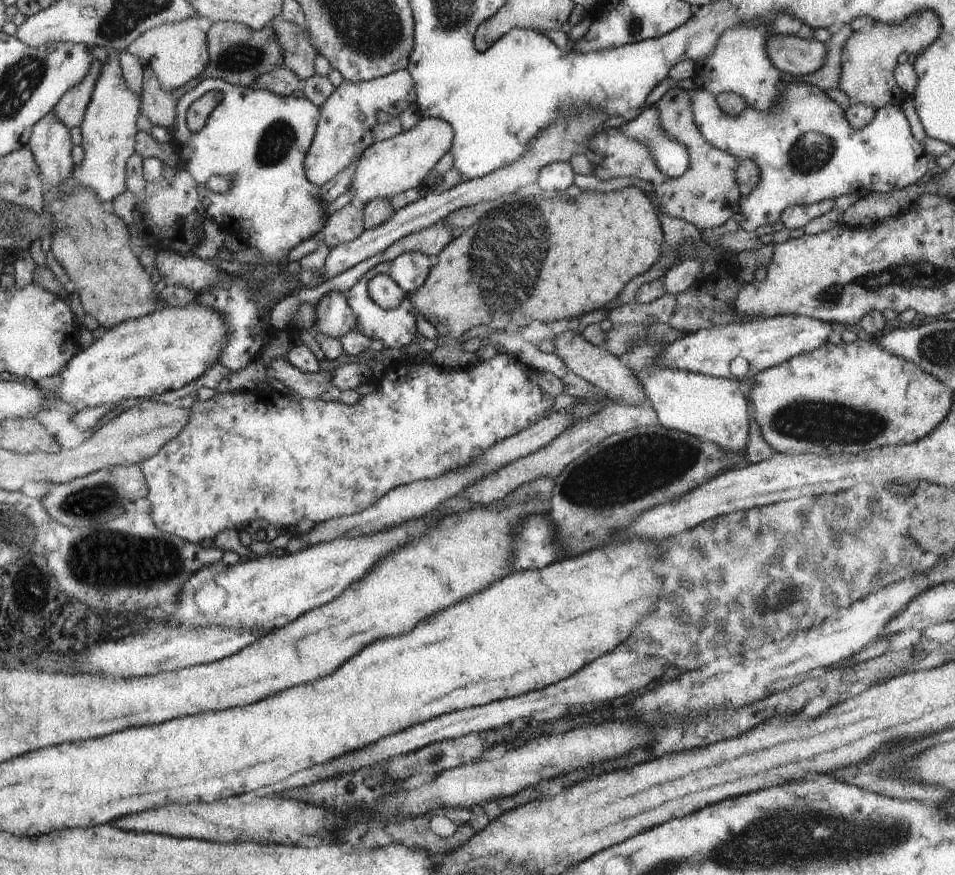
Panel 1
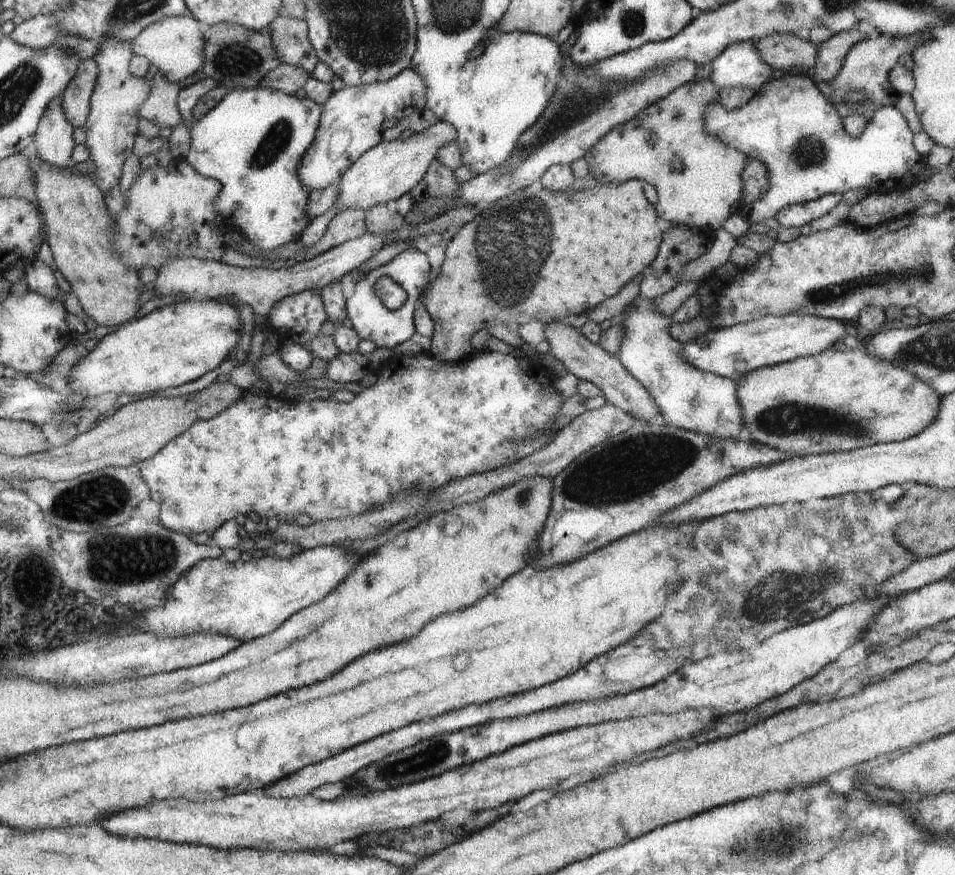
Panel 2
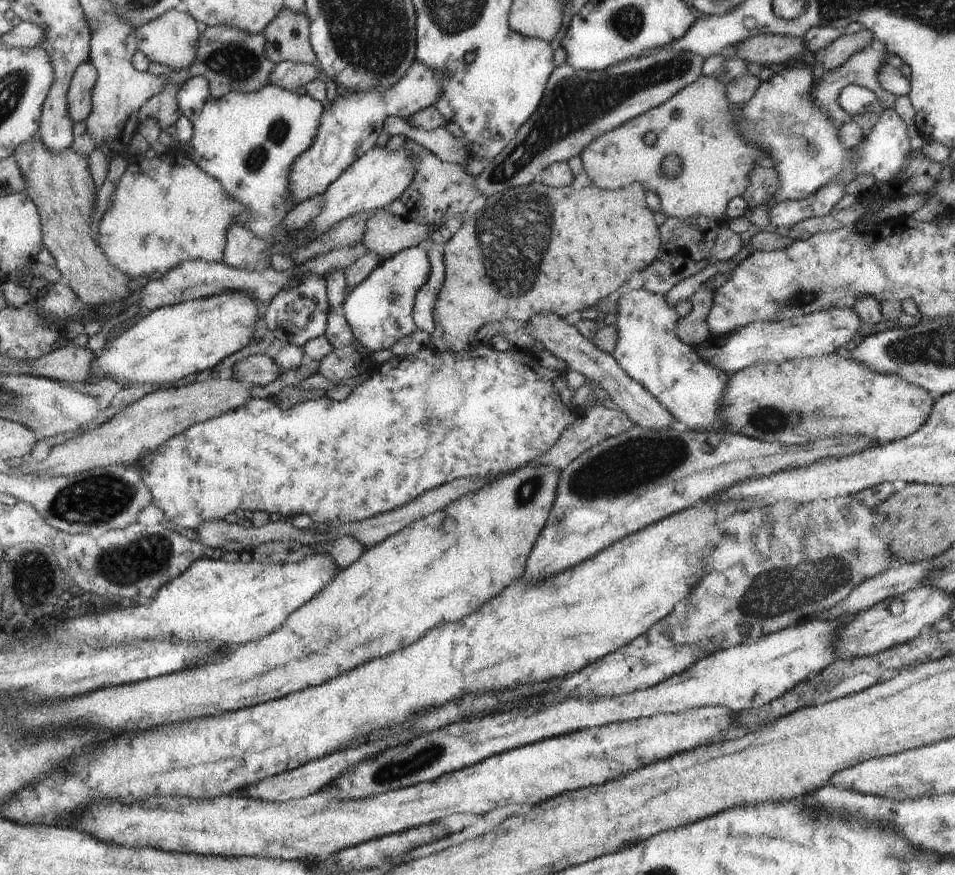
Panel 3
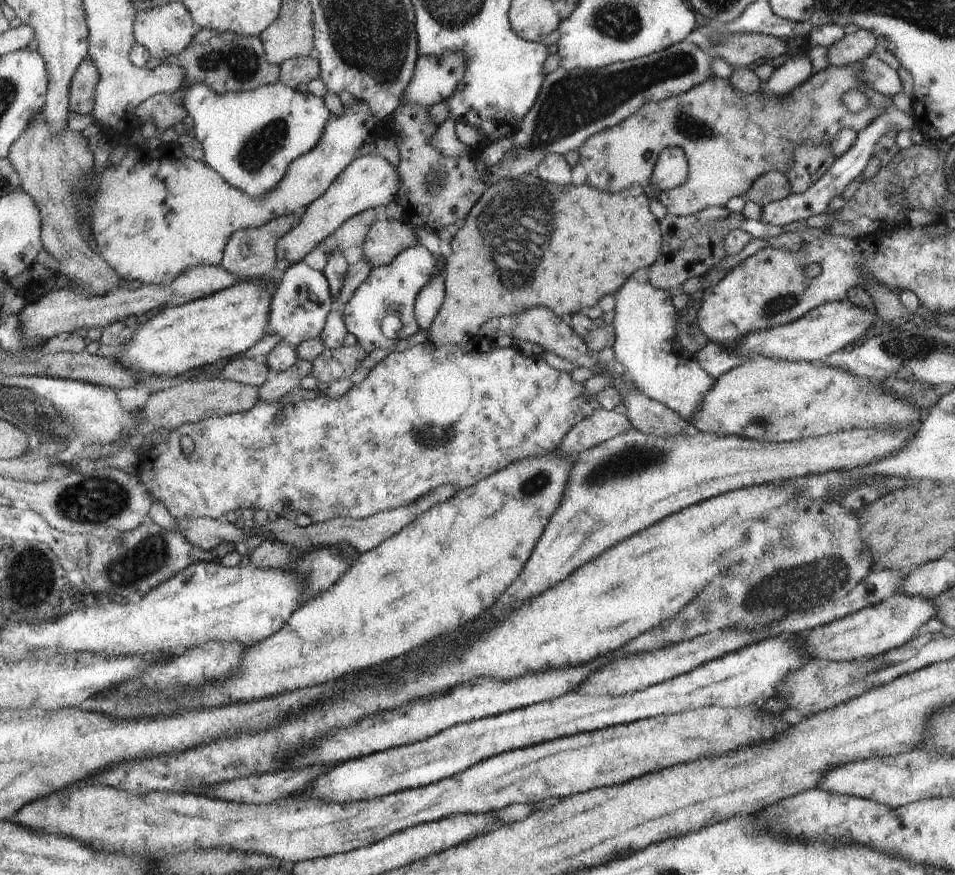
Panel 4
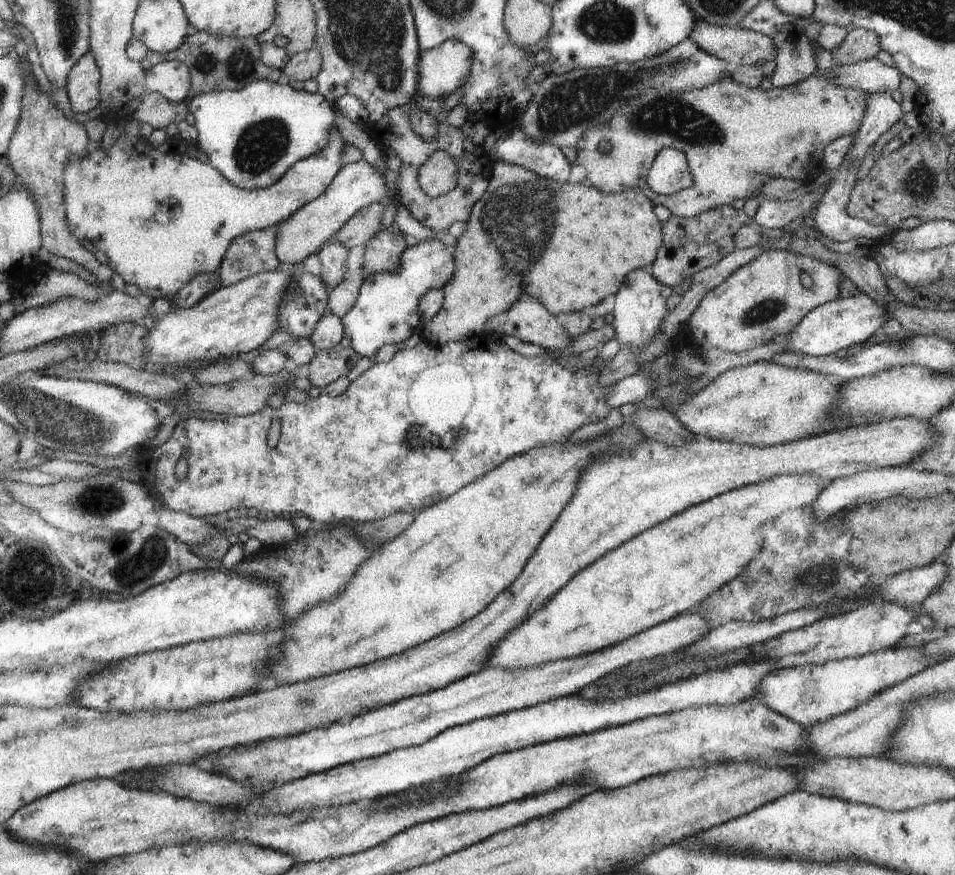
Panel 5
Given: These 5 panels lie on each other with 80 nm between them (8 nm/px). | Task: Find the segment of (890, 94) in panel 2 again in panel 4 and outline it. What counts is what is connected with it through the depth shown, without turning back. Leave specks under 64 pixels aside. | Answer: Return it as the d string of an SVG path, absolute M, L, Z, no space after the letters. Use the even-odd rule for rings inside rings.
M859 64L852 67L835 67L813 74L794 91L786 96L775 97L764 93L746 94L733 87L730 80L712 76L688 92L643 104L621 123L589 136L577 150L579 163L587 173L587 183L601 191L618 192L638 185L652 200L658 200L667 214L685 217L700 214L708 207L725 207L733 196L742 196L752 183L770 171L787 173L793 164L793 151L797 145L828 145L835 134L844 127L860 132L883 108L892 105L891 97L885 97L871 89L859 79ZM849 90L857 90L866 95L868 104L860 112L848 110L842 97ZM664 148L681 148L689 166L688 180L669 191L657 191L651 185L651 176L659 154Z

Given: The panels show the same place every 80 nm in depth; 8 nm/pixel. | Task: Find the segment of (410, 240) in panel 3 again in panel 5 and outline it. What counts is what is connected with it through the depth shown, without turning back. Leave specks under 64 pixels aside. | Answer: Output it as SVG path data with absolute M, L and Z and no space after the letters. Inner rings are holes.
M395 227L390 230L380 228L365 246L361 266L364 280L375 274L396 272L406 247L402 232Z

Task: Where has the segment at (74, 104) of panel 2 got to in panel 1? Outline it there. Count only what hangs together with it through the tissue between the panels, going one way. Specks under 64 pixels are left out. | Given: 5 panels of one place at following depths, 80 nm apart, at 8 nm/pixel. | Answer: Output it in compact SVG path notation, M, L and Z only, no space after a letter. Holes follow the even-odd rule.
M92 59L86 76L75 87L69 88L52 112L69 128L80 126L102 70L102 62Z

